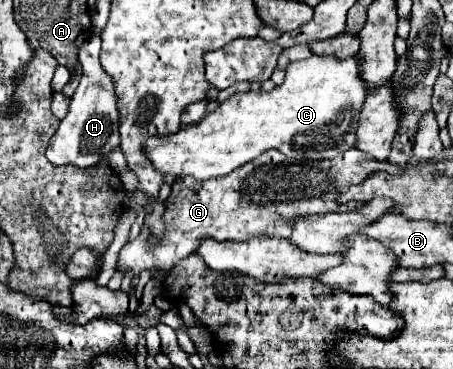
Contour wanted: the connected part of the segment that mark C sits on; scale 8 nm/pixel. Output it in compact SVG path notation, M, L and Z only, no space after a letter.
M319 55L289 63L285 81L273 91L235 93L199 123L181 127L171 137L151 137L145 153L163 175L191 175L199 181L229 175L267 149L277 149L293 159L331 159L355 143L355 121L367 97L367 85L359 77L357 65L355 57L335 61Z

